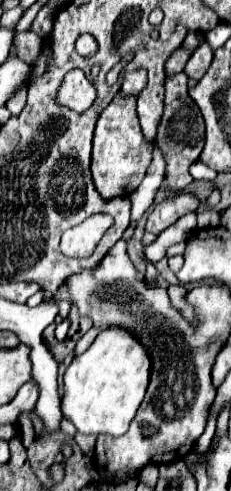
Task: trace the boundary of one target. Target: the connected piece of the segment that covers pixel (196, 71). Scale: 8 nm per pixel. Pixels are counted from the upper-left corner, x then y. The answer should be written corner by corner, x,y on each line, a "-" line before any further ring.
202,43
188,59
186,67
184,67
184,73
190,77
190,79
202,79
202,75
208,71
210,67
210,61
212,61
212,49
208,47
208,43

